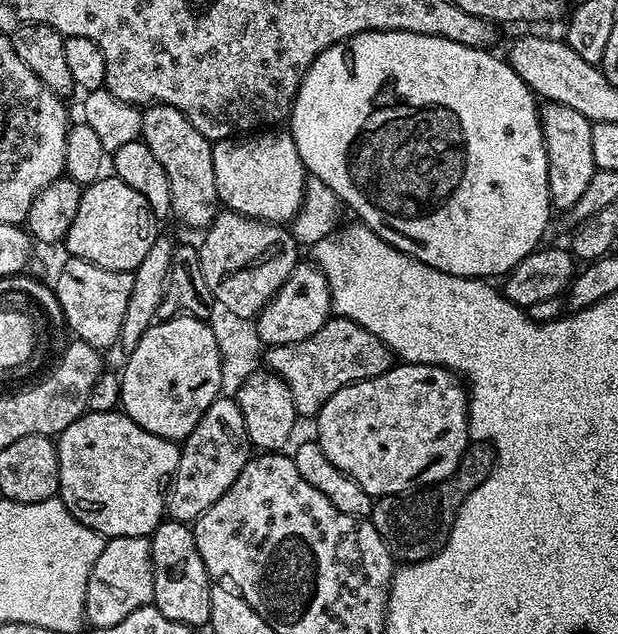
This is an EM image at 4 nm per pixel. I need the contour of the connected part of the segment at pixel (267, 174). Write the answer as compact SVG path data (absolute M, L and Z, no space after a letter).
M260 130L239 138L215 141L212 145L214 158L214 186L218 186L218 201L227 211L237 212L251 220L265 220L268 224L287 225L296 217L303 202L306 169L298 154L291 131Z

